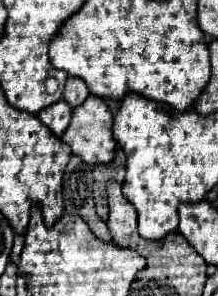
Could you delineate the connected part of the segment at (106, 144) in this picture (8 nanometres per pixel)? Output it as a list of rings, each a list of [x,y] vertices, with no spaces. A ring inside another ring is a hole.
[[[96,97],[88,99],[72,111],[72,121],[62,135],[62,141],[70,145],[72,153],[86,163],[110,163],[114,159],[116,141],[112,137],[112,111]]]

